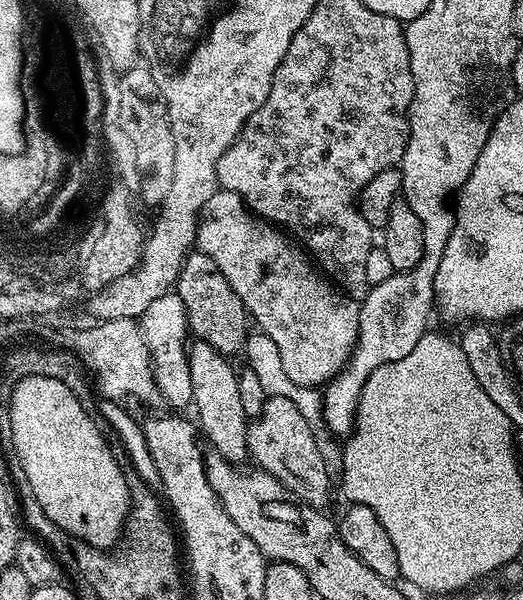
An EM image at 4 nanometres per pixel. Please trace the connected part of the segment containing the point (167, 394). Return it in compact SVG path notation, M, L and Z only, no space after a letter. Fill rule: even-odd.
M175 291L167 292L162 298L156 299L139 317L138 323L144 329L144 341L148 353L152 356L152 373L160 391L163 403L173 404L173 409L184 410L192 404L194 386L190 383L190 329L188 314L182 298Z

